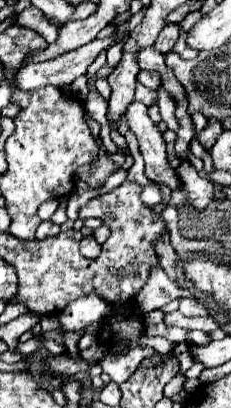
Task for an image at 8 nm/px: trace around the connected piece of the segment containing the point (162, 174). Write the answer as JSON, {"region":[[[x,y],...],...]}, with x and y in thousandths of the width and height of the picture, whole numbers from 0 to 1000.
{"region":[[[571,248],[545,267],[545,297],[554,316],[597,341],[597,365],[632,404],[632,434],[675,449],[719,449],[736,463],[762,463],[779,444],[762,434],[762,419],[719,395],[719,350],[675,301],[641,287],[641,262],[606,248]]]}

